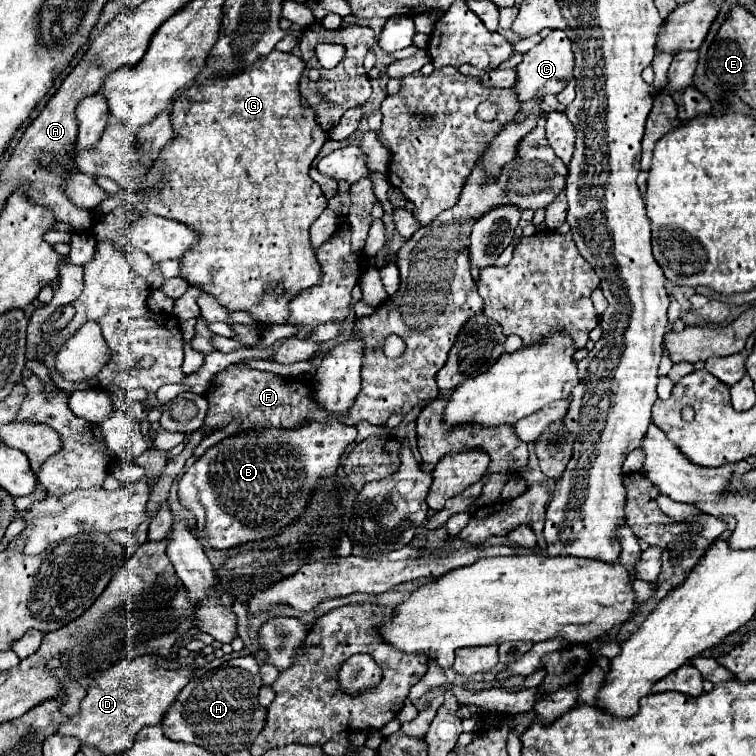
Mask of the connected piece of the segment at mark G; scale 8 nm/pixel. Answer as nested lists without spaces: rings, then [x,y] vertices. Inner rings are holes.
[[[270,52],[268,56],[262,56],[252,68],[234,74],[234,76],[226,76],[226,78],[214,78],[212,82],[206,82],[204,86],[190,86],[186,90],[180,92],[180,96],[176,98],[174,104],[174,114],[172,114],[172,124],[174,124],[174,138],[164,146],[164,150],[160,152],[160,160],[154,162],[154,168],[150,168],[148,176],[166,176],[166,186],[162,188],[162,192],[158,196],[124,196],[122,204],[130,204],[132,210],[140,216],[144,214],[156,214],[156,216],[164,216],[164,218],[172,218],[176,222],[186,224],[188,228],[192,228],[198,234],[196,244],[192,244],[192,248],[180,258],[180,276],[184,280],[188,280],[188,284],[194,284],[198,288],[202,288],[204,292],[212,294],[220,306],[224,306],[228,312],[236,312],[236,310],[244,310],[252,316],[252,324],[236,324],[238,328],[232,328],[234,332],[234,340],[238,340],[242,346],[256,346],[260,342],[260,330],[264,326],[270,324],[286,324],[290,318],[290,310],[288,304],[292,300],[292,296],[298,296],[302,290],[318,286],[320,284],[320,262],[316,258],[316,250],[310,244],[310,226],[312,222],[328,208],[328,200],[322,194],[320,186],[310,178],[310,166],[312,160],[318,156],[322,144],[328,140],[328,134],[318,126],[314,110],[302,106],[302,98],[298,92],[298,82],[300,76],[304,72],[306,64],[302,58],[294,56],[294,54],[286,54],[286,52]],[[282,286],[282,294],[276,294],[274,288]]]

